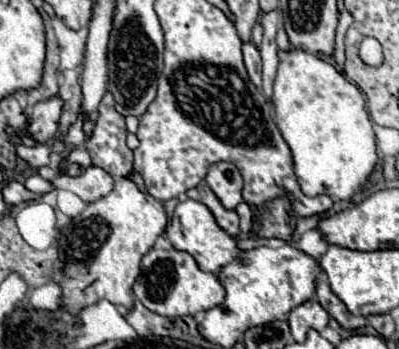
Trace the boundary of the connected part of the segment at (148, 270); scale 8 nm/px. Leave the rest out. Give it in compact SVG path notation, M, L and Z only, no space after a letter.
M149 250L143 258L141 264L141 276L135 282L135 298L143 302L145 308L149 308L155 314L161 316L195 316L197 312L205 312L215 308L215 304L223 302L223 286L219 284L219 280L215 280L215 274L203 272L199 270L199 266L195 264L195 258L187 252L179 252L179 250Z

